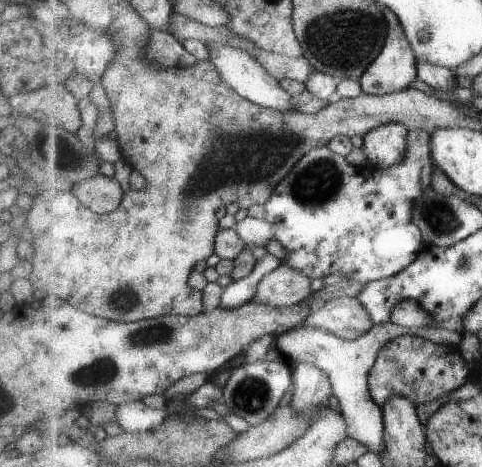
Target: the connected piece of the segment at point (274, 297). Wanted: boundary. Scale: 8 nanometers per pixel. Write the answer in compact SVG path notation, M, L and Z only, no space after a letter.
M283 263L260 280L252 300L280 309L300 303L312 293L312 278Z

